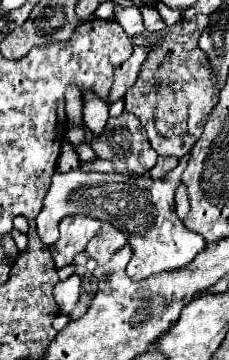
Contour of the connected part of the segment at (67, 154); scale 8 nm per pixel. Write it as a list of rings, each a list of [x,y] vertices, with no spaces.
[[[65,141],[63,149],[61,149],[61,157],[57,161],[57,171],[67,173],[67,171],[75,171],[77,167],[79,167],[79,157],[77,157],[73,145],[69,141]]]

